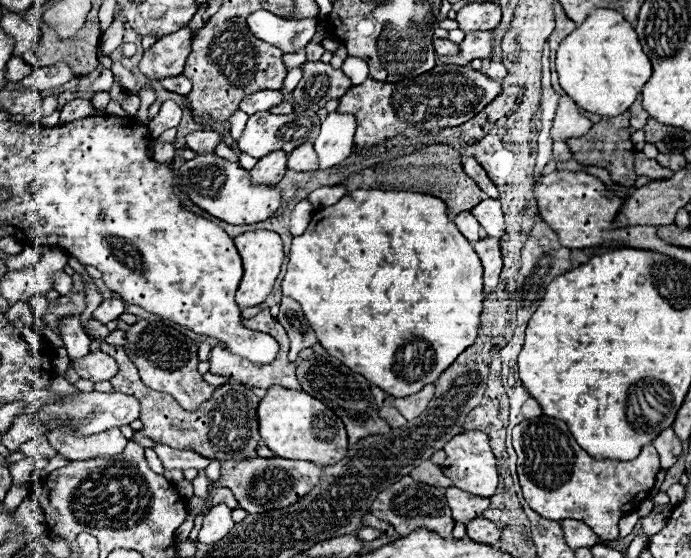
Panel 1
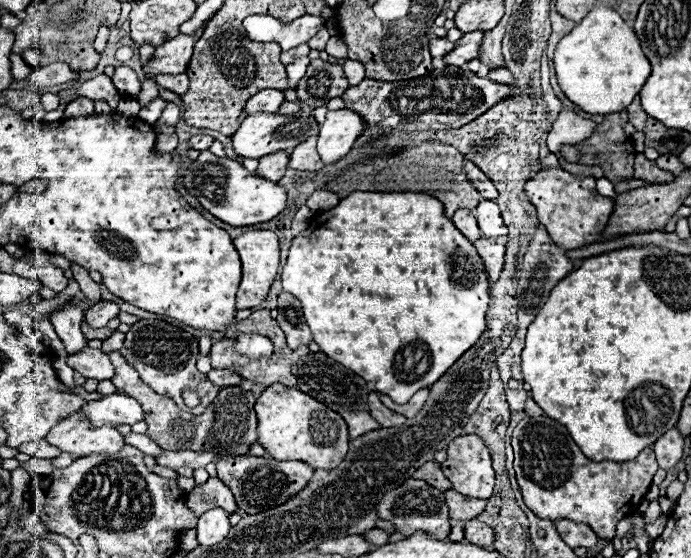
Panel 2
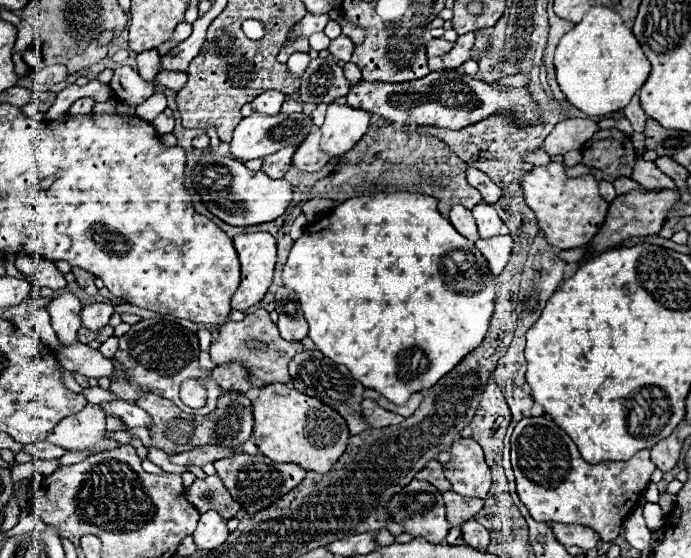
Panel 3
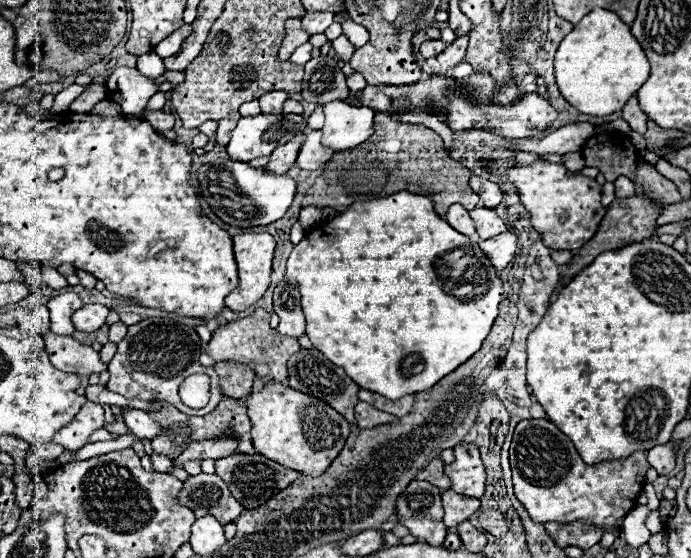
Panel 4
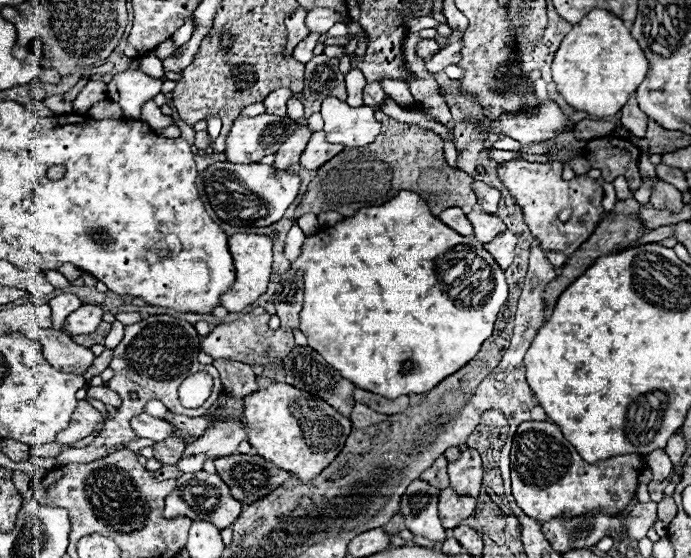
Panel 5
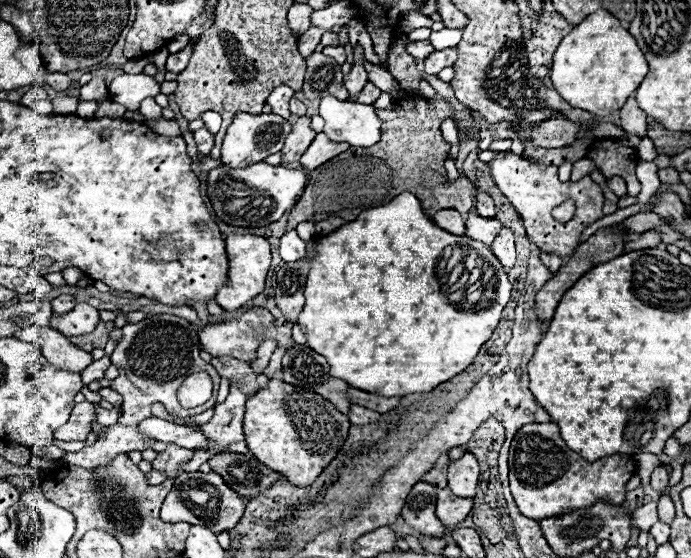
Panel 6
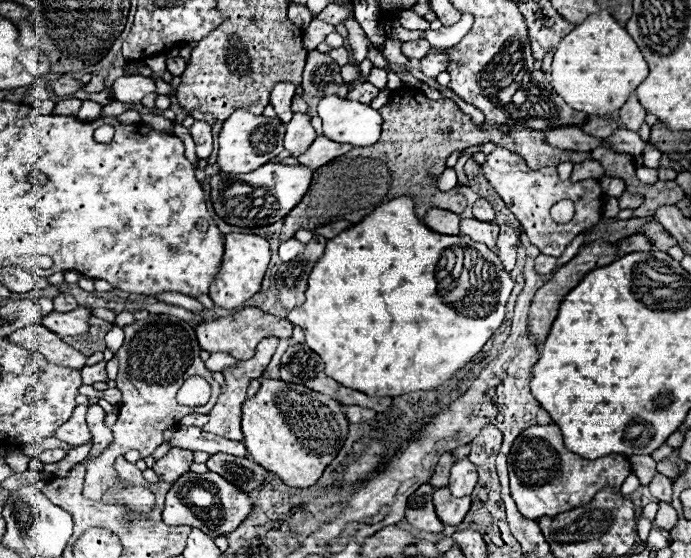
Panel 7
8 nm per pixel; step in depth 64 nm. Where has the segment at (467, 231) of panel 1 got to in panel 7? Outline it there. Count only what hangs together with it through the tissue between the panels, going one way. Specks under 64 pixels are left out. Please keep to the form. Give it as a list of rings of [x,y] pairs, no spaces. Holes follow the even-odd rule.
[[[432,208],[426,212],[424,216],[424,224],[440,234],[460,234],[458,232],[458,224],[460,224],[460,216],[454,212],[446,212],[440,208]]]

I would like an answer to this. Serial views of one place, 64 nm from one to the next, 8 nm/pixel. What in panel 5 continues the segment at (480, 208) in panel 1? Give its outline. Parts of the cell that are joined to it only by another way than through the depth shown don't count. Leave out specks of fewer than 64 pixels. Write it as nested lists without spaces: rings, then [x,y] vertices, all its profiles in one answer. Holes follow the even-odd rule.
[[[474,208],[470,214],[468,214],[468,220],[472,224],[472,230],[474,230],[474,236],[478,242],[482,244],[488,244],[494,236],[498,236],[500,232],[504,232],[506,224],[502,224],[502,220],[494,214],[486,214],[478,208]]]

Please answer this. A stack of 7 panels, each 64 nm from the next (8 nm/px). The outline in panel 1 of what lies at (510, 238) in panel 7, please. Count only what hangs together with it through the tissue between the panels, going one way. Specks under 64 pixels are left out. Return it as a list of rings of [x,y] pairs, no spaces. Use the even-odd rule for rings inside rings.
[[[484,238],[484,240],[478,240],[478,244],[474,244],[474,250],[480,256],[484,266],[484,294],[490,294],[498,284],[498,276],[502,272],[500,248],[502,248],[500,240],[494,240],[494,238]]]

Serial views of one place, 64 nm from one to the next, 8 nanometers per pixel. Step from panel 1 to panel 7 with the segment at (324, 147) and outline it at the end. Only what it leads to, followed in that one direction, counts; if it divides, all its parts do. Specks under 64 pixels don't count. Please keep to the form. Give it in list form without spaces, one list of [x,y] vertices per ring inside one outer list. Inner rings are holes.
[[[336,94],[324,96],[318,104],[324,136],[352,146],[372,146],[380,138],[382,120],[368,104],[338,98]]]

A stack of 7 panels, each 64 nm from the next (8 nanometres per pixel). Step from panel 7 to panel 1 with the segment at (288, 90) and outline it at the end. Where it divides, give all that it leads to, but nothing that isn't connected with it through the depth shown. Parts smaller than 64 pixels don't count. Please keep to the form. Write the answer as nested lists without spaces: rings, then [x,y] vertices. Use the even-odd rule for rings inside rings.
[[[260,90],[260,92],[254,92],[250,96],[246,96],[240,104],[240,110],[250,114],[250,112],[264,112],[264,110],[270,110],[274,106],[278,106],[282,102],[282,94],[280,90]]]

